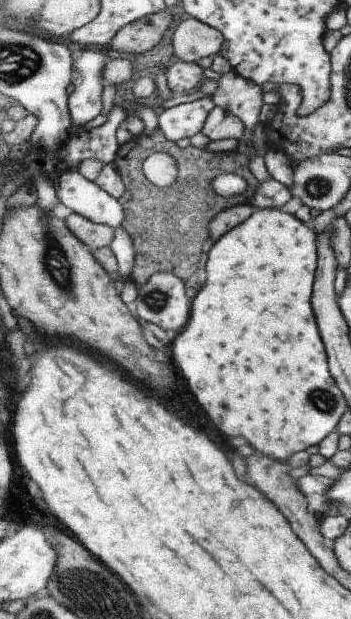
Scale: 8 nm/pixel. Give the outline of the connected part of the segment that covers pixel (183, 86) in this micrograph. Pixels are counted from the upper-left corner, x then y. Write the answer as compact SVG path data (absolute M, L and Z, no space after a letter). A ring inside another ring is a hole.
M178 61L167 69L167 81L174 95L192 93L206 81L203 70L196 62Z

